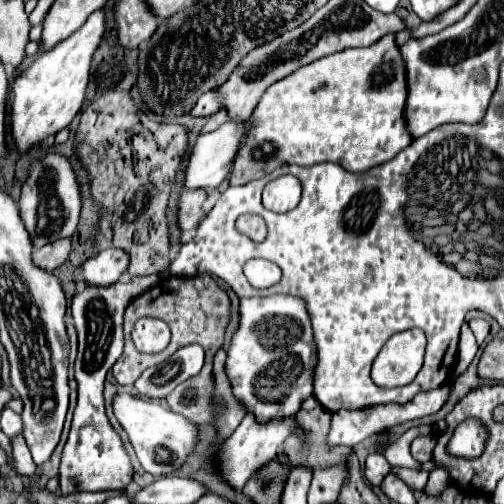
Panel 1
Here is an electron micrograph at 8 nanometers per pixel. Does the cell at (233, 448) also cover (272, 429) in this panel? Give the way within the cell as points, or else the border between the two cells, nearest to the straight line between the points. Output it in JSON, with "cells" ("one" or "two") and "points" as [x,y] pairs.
{"cells":"one","points":[[238,450]]}

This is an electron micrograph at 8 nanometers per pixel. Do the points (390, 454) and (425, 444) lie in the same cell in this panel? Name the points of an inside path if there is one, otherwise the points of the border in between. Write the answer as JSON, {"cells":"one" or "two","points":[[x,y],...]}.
{"cells":"two","points":[[433,460],[430,462],[415,460],[412,457],[410,447],[416,437],[434,433]]}

